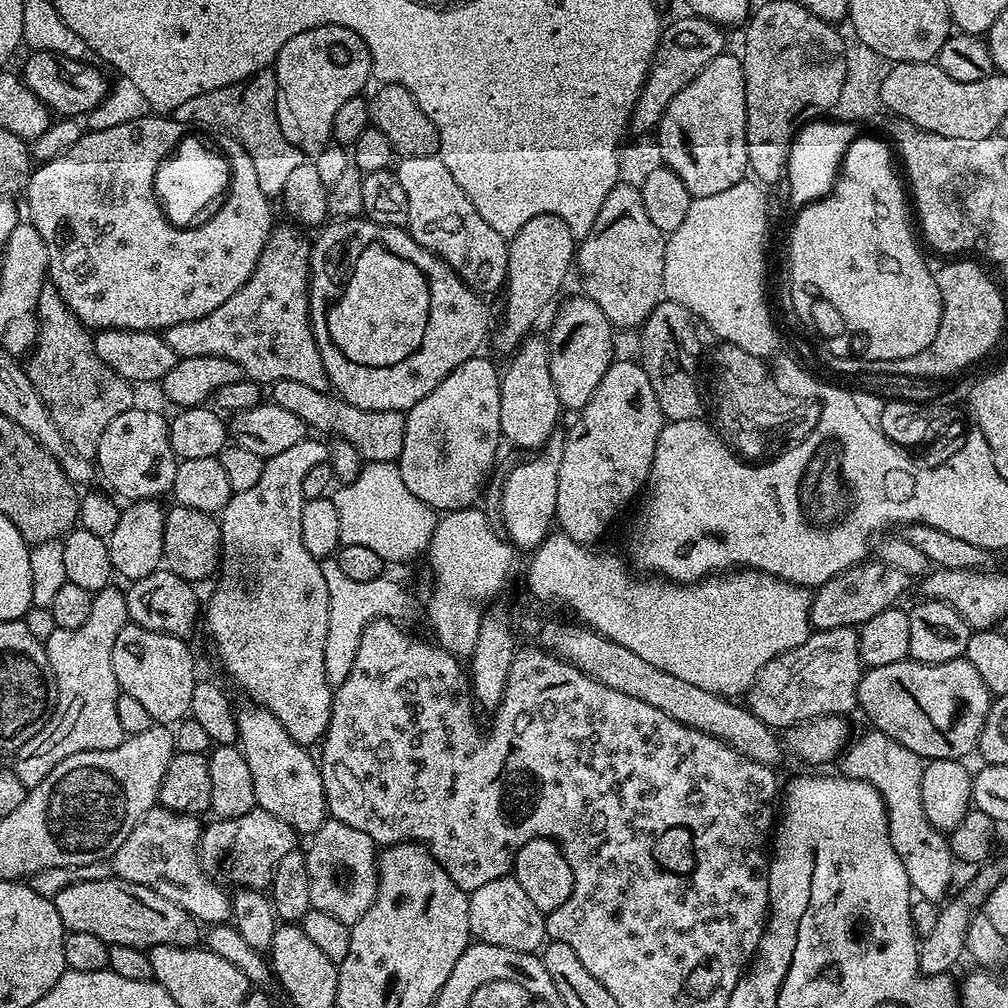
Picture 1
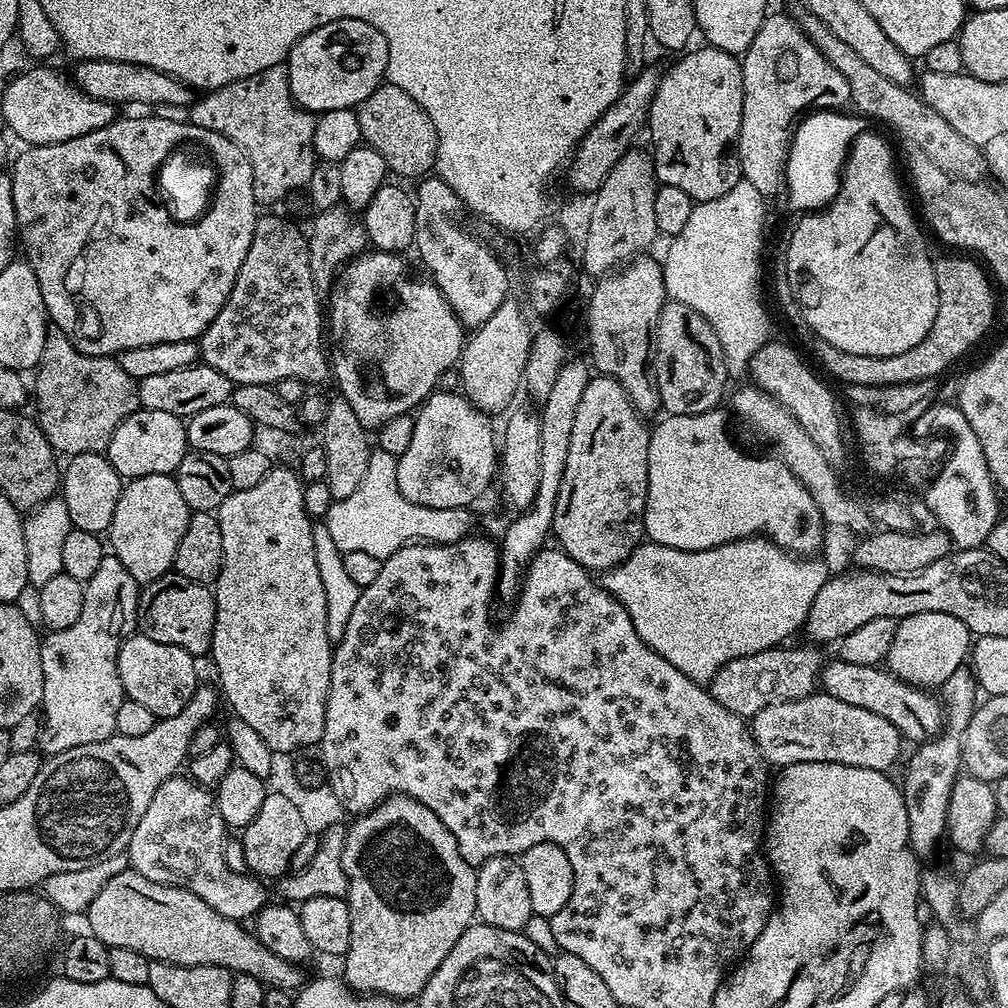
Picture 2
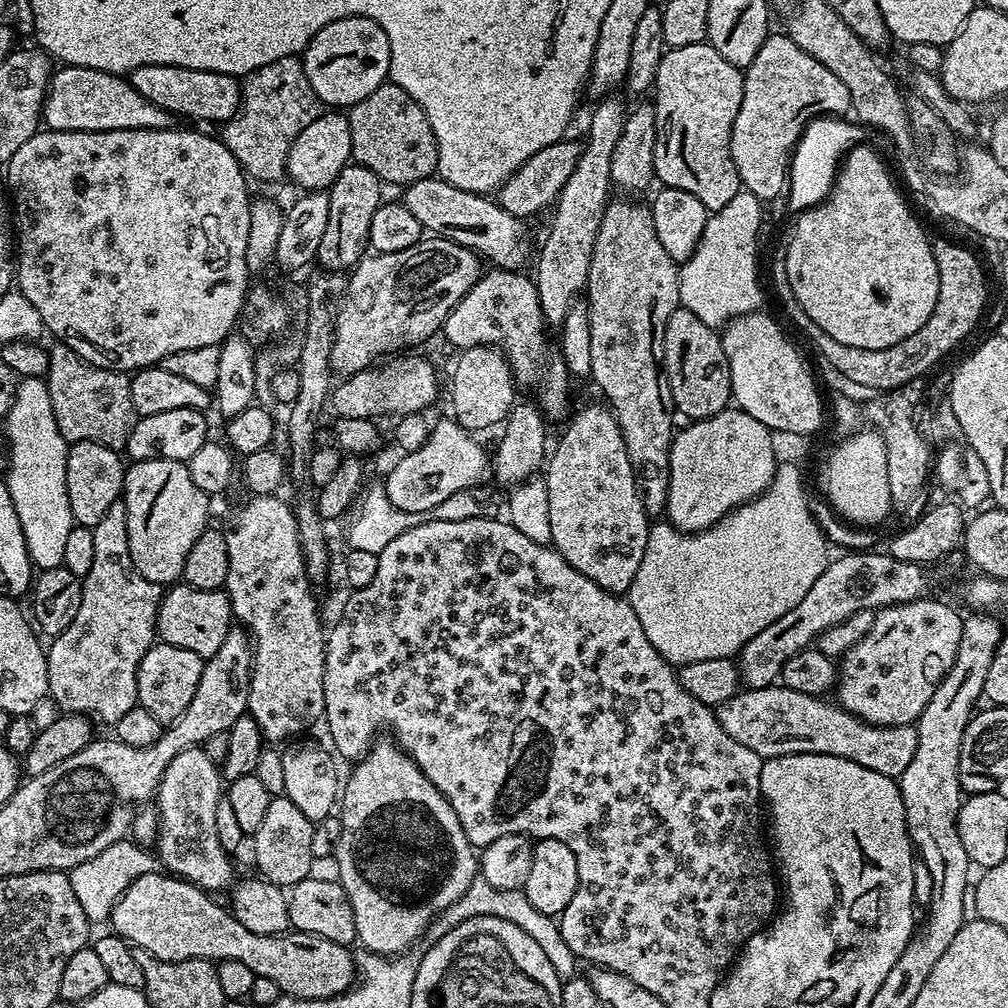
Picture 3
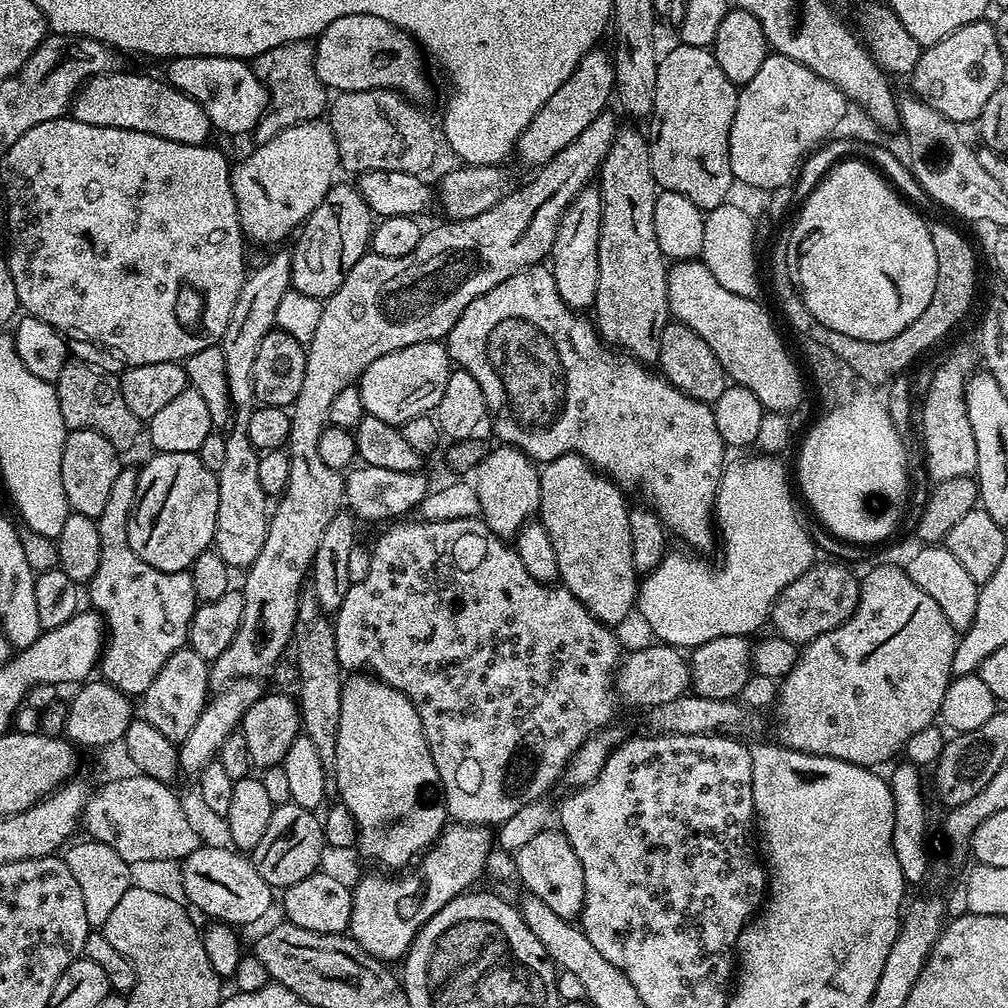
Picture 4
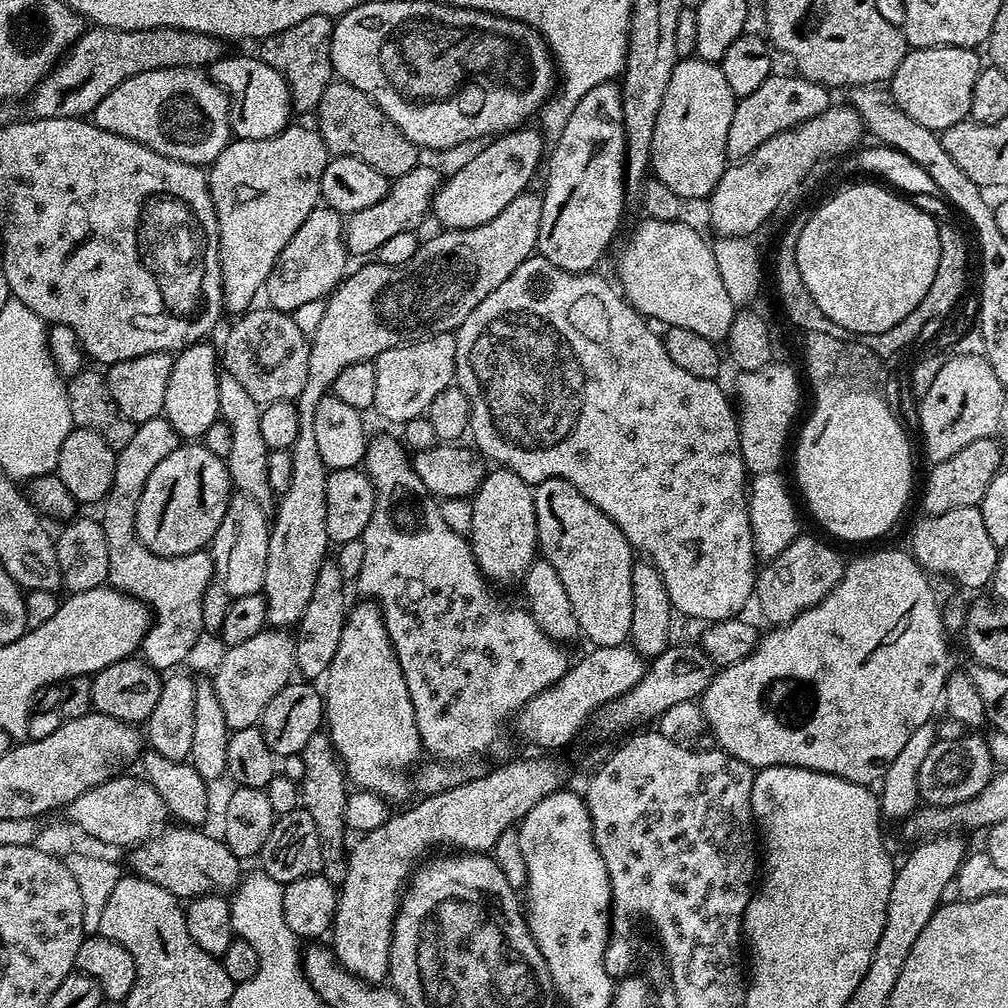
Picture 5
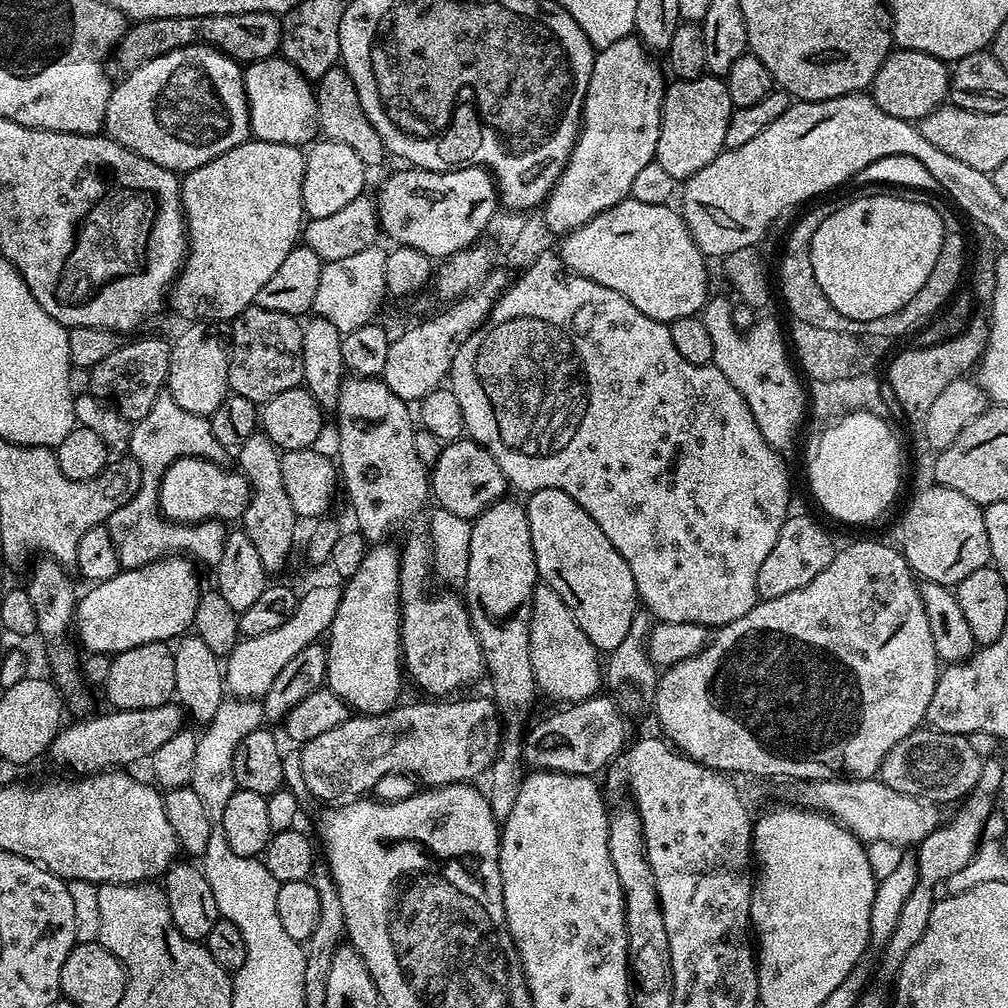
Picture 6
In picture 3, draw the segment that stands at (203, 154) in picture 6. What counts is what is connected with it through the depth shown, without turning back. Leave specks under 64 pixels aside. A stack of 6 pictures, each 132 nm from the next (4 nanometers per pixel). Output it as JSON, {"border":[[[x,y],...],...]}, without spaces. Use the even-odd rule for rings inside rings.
{"border":[[[60,66],[53,71],[48,94],[44,98],[42,120],[54,132],[146,130],[170,128],[174,124],[172,113],[142,98],[142,94],[134,90],[131,79],[114,72],[71,66]]]}

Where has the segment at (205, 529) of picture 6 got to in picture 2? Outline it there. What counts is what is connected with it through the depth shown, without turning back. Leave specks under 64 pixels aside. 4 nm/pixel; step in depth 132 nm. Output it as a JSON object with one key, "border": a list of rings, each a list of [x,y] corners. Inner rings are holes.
{"border":[[[105,554],[98,570],[84,581],[82,614],[78,622],[66,630],[48,632],[40,641],[42,674],[44,675],[44,729],[40,732],[39,751],[45,757],[57,756],[74,746],[86,746],[90,742],[102,742],[116,735],[114,720],[118,718],[118,706],[125,700],[122,678],[118,674],[118,650],[121,644],[137,631],[136,611],[140,601],[141,585],[118,562],[118,558]]]}

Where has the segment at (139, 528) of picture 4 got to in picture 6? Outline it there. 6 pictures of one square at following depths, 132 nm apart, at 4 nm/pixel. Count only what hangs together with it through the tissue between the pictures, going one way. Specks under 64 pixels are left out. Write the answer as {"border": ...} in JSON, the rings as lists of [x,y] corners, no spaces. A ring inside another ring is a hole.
{"border":[[[187,456],[174,462],[160,479],[159,513],[174,524],[198,524],[204,520],[239,521],[252,497],[248,479],[239,471],[223,472],[215,460]]]}

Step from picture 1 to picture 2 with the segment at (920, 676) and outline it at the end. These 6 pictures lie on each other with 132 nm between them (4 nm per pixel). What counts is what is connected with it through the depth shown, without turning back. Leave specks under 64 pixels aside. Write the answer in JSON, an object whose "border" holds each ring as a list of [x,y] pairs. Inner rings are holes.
{"border":[[[839,658],[825,663],[820,669],[819,687],[826,695],[836,698],[850,706],[858,706],[870,710],[881,718],[886,718],[891,726],[896,727],[905,741],[923,742],[940,735],[944,723],[944,710],[939,699],[936,700],[931,691],[915,688],[913,684],[902,682],[888,671],[887,667],[871,664],[870,666],[854,666],[854,662],[846,662]]]}

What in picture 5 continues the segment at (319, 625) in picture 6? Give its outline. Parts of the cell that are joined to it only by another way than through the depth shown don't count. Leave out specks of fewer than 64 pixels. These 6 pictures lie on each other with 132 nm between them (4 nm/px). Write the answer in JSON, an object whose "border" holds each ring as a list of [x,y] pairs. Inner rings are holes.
{"border":[[[269,627],[254,634],[239,646],[223,649],[224,657],[216,668],[214,685],[218,703],[225,715],[229,729],[255,728],[266,710],[266,702],[278,694],[293,679],[296,666],[296,641],[288,630]]]}

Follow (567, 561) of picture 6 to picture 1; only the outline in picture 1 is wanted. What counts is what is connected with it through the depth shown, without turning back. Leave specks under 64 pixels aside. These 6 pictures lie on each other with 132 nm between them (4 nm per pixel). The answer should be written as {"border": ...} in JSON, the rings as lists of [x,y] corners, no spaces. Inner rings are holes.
{"border":[[[613,359],[612,365],[602,374],[594,398],[579,409],[572,429],[567,429],[564,438],[562,466],[558,470],[558,502],[556,503],[555,523],[559,531],[566,533],[571,540],[592,546],[595,540],[604,536],[604,531],[616,520],[616,515],[641,495],[648,483],[648,475],[654,462],[654,450],[658,446],[658,434],[665,426],[664,415],[654,395],[654,386],[646,378],[646,370],[635,359]]]}

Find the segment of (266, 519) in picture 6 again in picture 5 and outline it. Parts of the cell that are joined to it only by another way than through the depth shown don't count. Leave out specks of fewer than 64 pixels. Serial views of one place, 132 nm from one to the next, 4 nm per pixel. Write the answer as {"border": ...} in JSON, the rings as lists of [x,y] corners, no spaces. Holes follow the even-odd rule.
{"border":[[[224,370],[218,378],[218,406],[220,407],[220,419],[226,426],[230,426],[231,445],[226,463],[233,489],[237,493],[250,497],[254,502],[258,502],[266,510],[271,509],[274,504],[274,493],[270,486],[270,474],[268,473],[270,449],[262,438],[261,404],[254,402],[254,398],[250,398],[249,392],[238,383],[238,378],[234,378],[234,374]]]}

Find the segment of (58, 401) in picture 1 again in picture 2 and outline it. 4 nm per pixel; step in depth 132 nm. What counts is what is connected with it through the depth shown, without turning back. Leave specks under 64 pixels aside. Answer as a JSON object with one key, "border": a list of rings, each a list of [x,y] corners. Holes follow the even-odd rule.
{"border":[[[55,326],[49,327],[45,335],[45,346],[34,375],[34,419],[46,434],[53,452],[64,458],[107,453],[114,430],[140,407],[138,382],[122,370],[119,359],[82,354]]]}

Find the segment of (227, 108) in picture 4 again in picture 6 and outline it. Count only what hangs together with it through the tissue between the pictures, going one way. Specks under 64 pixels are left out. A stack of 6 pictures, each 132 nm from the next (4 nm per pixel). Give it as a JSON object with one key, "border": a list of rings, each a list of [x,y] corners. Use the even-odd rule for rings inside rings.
{"border":[[[279,55],[247,65],[243,69],[248,99],[248,126],[257,140],[308,146],[320,132],[318,102],[313,81],[306,79],[289,60]]]}

